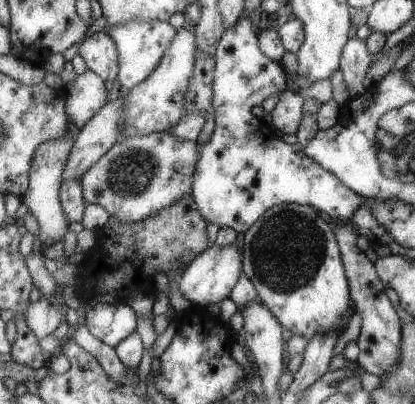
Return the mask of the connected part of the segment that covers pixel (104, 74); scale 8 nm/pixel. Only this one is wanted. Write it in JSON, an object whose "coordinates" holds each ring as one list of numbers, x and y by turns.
{"coordinates":[[106,29,88,35,81,43,79,53,87,65,103,81,117,77,120,64,117,62,117,46]]}

